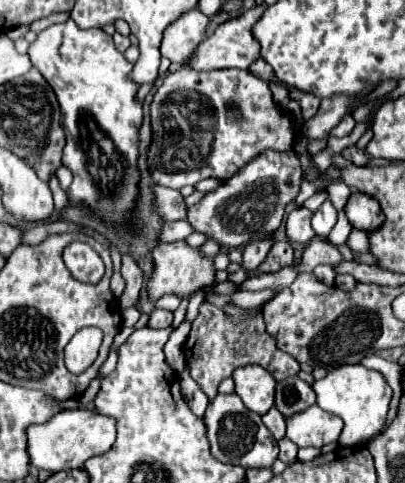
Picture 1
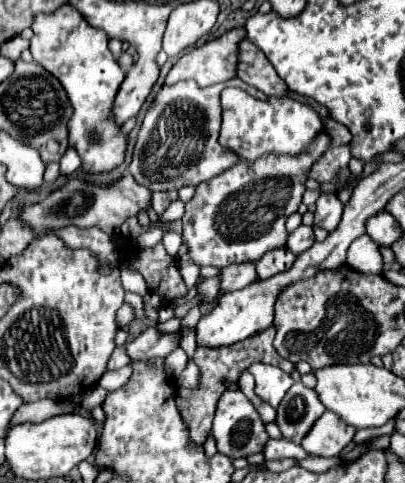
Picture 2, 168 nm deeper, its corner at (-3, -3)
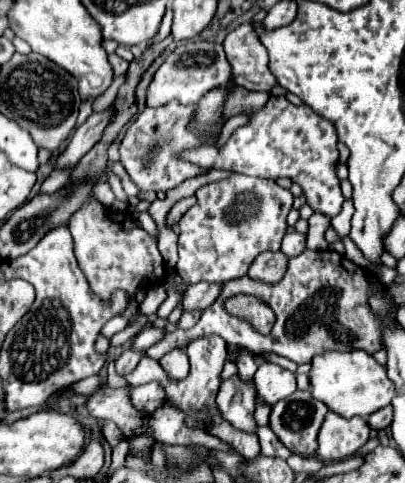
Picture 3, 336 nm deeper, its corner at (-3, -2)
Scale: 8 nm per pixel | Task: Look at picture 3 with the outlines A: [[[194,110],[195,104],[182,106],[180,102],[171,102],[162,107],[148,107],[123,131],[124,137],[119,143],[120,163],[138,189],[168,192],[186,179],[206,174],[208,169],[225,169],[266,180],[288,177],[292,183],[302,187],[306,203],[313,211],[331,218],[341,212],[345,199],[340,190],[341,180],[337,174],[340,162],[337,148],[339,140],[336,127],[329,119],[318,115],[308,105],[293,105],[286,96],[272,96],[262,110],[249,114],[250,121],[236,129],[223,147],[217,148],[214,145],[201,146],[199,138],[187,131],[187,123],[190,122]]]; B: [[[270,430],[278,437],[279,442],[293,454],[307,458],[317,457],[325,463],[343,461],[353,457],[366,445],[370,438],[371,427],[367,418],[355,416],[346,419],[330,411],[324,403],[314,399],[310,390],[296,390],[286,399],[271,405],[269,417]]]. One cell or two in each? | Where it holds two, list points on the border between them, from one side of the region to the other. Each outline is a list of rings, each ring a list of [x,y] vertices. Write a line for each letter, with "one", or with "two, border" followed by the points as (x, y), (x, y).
A: two, border (200, 146), (185, 148), (176, 155), (182, 160), (207, 169)
B: two, border (328, 409), (317, 434), (316, 456)

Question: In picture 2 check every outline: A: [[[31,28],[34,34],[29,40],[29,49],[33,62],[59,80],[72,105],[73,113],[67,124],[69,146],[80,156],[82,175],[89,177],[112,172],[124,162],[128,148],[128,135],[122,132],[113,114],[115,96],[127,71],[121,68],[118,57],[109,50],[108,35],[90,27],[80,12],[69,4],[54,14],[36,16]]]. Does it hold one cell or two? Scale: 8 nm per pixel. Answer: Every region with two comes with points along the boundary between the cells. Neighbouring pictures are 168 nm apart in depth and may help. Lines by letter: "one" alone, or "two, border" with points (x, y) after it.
A: one

